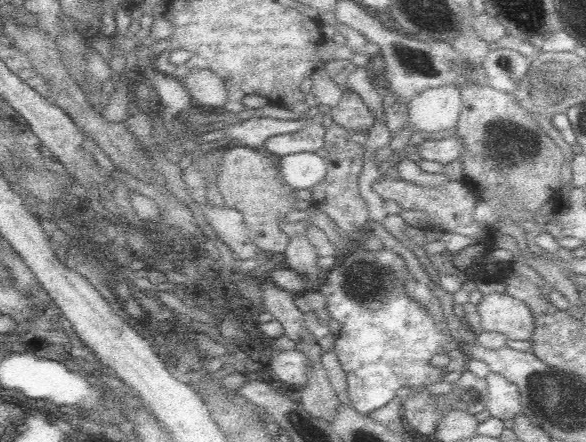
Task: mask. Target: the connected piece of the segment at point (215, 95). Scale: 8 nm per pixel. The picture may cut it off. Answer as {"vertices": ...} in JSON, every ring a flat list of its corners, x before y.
{"vertices":[[193,69,182,80,188,93,200,105,220,107,222,109,223,105,228,101,226,83,210,70]]}

